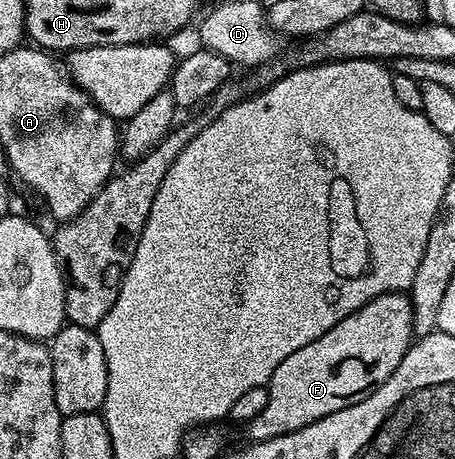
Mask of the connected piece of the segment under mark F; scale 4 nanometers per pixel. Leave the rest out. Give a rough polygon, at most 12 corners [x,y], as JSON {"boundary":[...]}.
{"boundary":[[392,291],[291,353],[252,442],[363,401],[414,339]]}

